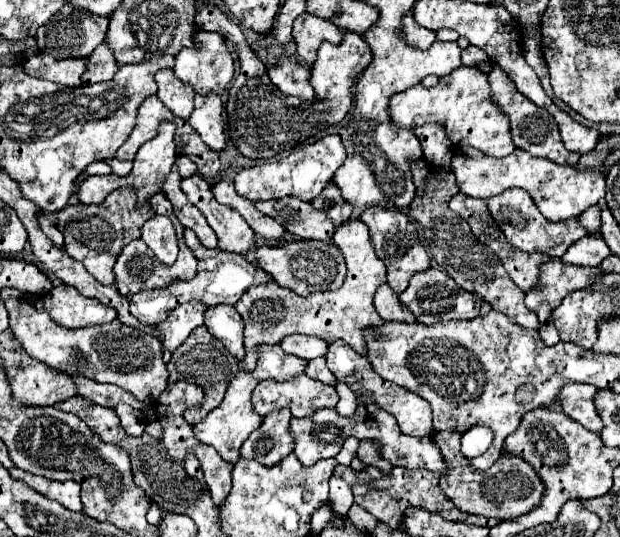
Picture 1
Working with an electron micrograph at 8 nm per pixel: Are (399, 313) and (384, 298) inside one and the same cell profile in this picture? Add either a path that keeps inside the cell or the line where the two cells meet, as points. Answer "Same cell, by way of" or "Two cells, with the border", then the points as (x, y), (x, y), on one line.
Same cell, by way of (392, 306)

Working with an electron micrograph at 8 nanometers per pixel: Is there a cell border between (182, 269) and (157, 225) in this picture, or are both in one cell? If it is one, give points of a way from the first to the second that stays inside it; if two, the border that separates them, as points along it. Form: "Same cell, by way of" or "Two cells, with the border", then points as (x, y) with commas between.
Two cells, with the border (140, 238), (153, 251), (154, 256), (157, 256), (161, 263), (170, 265), (177, 260), (179, 246), (175, 228), (167, 216), (154, 214)

